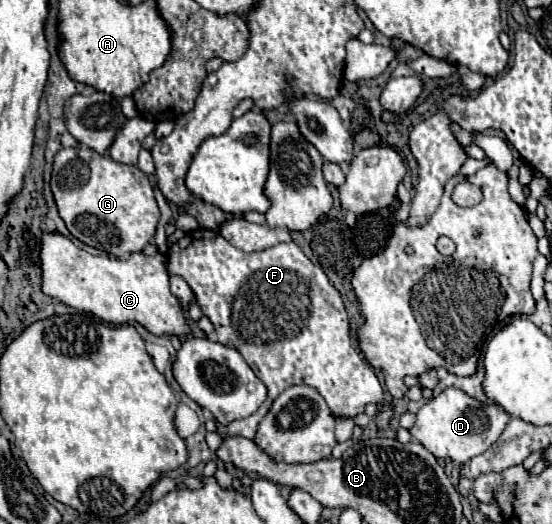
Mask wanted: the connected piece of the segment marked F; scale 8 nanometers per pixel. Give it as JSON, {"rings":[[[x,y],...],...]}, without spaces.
{"rings":[[[196,229],[186,233],[182,247],[178,243],[170,247],[166,267],[168,273],[182,275],[186,279],[186,283],[190,285],[190,289],[198,299],[202,313],[214,323],[218,341],[238,349],[244,361],[256,373],[256,377],[268,387],[268,397],[262,403],[262,407],[242,421],[232,421],[228,425],[228,435],[254,439],[258,431],[258,423],[268,413],[272,401],[290,385],[304,383],[318,389],[320,395],[326,399],[328,407],[332,409],[334,417],[356,417],[358,413],[364,411],[368,403],[376,403],[376,405],[382,403],[384,391],[374,369],[352,347],[348,315],[338,289],[328,281],[322,267],[314,265],[294,241],[280,243],[264,251],[246,253],[230,245],[218,231]]]}

